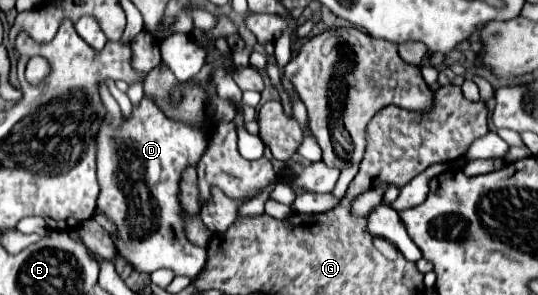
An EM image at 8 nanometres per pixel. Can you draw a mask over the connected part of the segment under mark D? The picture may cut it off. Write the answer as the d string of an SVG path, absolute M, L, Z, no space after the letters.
M143 97L139 105L133 105L131 115L123 117L119 127L111 125L109 115L103 119L97 135L97 181L101 187L97 209L115 225L117 233L111 239L117 255L133 269L153 273L165 267L175 275L195 279L205 267L205 249L185 237L185 219L189 215L179 201L179 183L183 171L195 167L203 151L207 151L211 127L217 127L217 123L207 111L197 125L167 119L153 97Z

